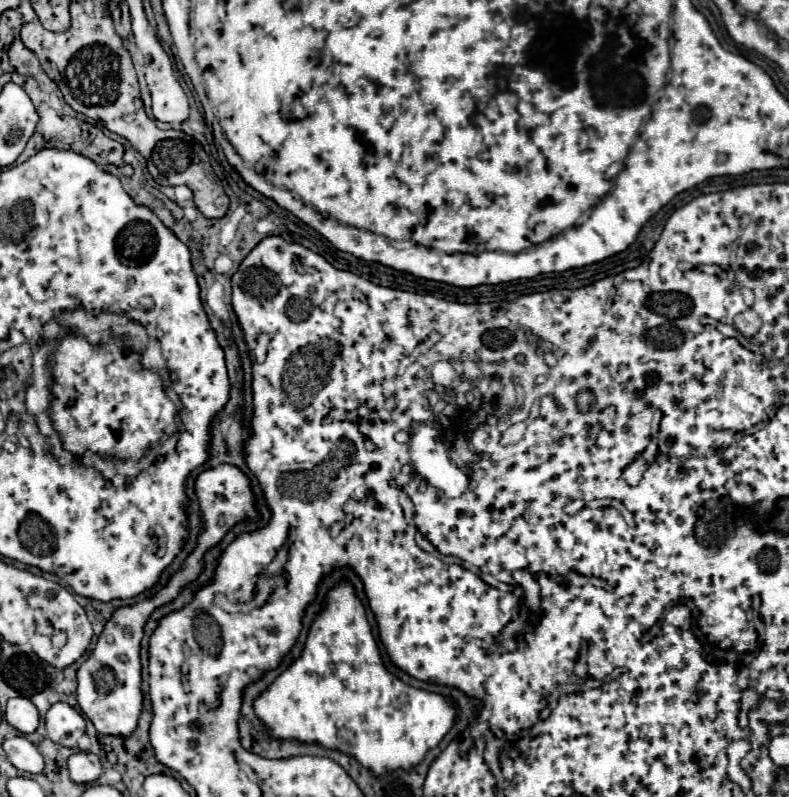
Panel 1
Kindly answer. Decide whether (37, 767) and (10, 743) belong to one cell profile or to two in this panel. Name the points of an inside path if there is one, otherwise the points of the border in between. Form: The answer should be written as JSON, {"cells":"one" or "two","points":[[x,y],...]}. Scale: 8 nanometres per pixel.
{"cells":"one","points":[[26,752]]}

